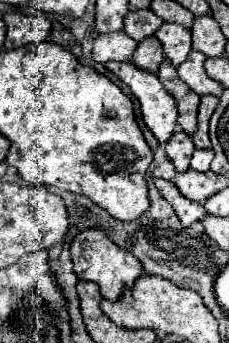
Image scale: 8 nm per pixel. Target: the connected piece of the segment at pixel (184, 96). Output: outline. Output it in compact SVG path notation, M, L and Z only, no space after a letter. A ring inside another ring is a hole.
M164 59L164 63L160 65L160 73L158 79L162 81L162 85L174 95L176 103L178 103L178 125L192 135L196 131L196 117L198 117L198 105L200 105L200 95L196 95L178 75L174 65Z

